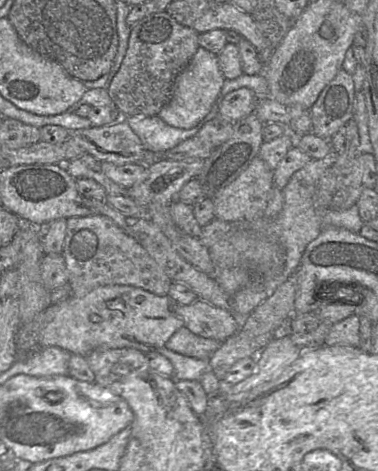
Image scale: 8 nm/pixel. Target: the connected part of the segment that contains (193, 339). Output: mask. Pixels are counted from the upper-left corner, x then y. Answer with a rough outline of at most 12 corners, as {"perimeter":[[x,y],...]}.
{"perimeter":[[180,328],[171,351],[209,361],[222,343]]}

